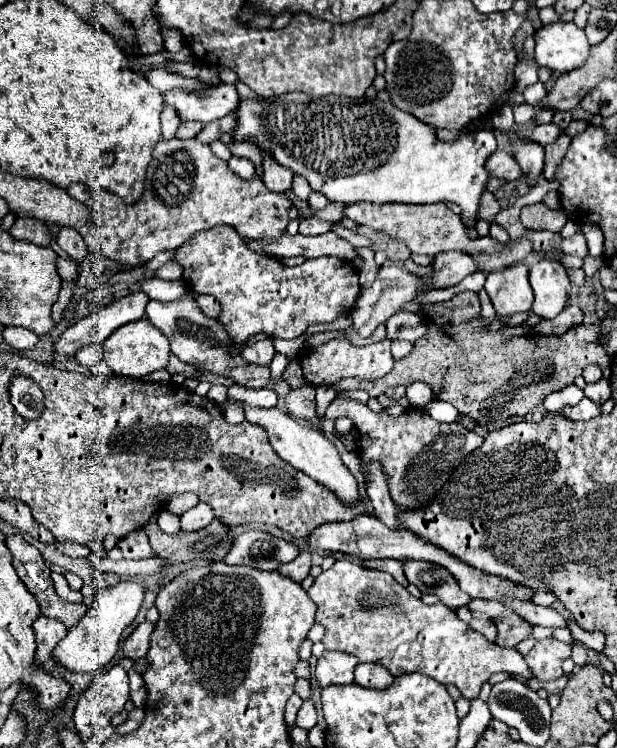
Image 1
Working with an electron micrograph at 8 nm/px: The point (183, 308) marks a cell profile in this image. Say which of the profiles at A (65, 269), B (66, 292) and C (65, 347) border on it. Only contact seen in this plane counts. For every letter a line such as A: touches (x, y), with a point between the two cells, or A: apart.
A: apart
B: apart
C: touches (145, 308)

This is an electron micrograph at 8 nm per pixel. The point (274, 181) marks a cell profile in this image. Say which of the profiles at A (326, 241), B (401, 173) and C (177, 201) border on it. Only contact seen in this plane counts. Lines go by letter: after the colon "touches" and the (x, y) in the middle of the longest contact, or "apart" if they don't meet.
A: apart
B: touches (277, 162)
C: touches (270, 189)

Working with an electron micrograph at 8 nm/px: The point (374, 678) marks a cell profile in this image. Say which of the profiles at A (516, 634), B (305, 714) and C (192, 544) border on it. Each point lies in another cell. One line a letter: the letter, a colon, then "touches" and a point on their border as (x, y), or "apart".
A: apart
B: apart
C: apart

